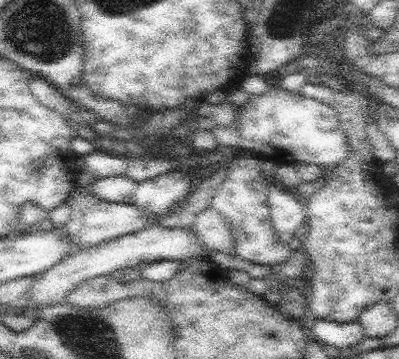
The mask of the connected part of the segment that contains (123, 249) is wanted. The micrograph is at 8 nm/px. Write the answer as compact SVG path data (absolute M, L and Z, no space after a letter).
M152 226L140 233L126 234L126 236L102 242L99 246L90 249L74 250L68 257L58 262L58 265L36 276L34 285L30 287L30 300L37 307L56 306L64 303L78 286L82 286L85 280L104 276L126 268L137 267L140 263L154 263L162 260L188 261L188 259L210 258L209 253L198 240L194 230L184 228L164 228L164 226Z

